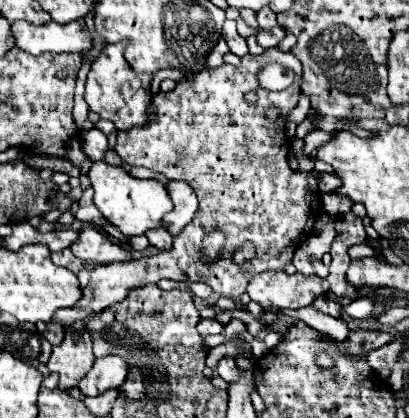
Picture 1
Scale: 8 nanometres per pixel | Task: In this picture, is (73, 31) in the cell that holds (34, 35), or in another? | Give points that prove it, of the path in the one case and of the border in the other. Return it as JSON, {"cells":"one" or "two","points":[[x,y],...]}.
{"cells":"one","points":[[37,32]]}

